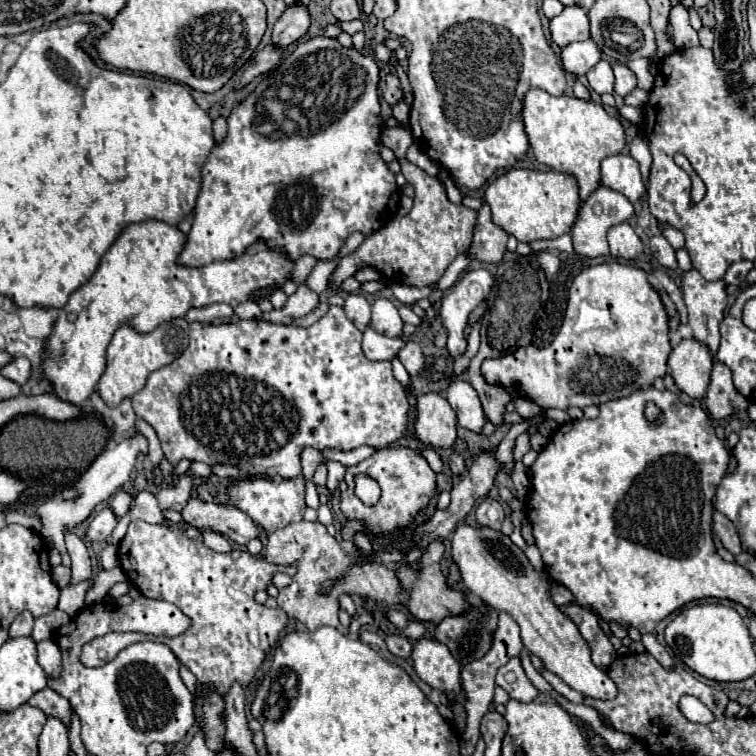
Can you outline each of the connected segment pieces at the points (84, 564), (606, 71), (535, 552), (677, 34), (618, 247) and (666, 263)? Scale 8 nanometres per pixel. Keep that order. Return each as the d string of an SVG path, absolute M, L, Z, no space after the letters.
M64 532L64 538L66 538L68 554L72 558L72 584L88 580L92 574L92 562L84 542L74 532Z
M600 60L588 74L588 84L598 94L614 94L614 74L608 60Z
M529 545L529 547L526 548L525 550L525 554L535 570L538 570L538 571L543 570L544 564L541 559L540 552L536 547L536 545Z
M680 4L670 10L670 28L672 28L672 40L676 48L694 48L700 46L698 32L688 22L688 10Z
M622 222L608 232L608 244L610 244L610 254L612 258L624 258L632 260L636 254L644 250L638 234L628 222Z
M662 234L650 236L650 250L652 250L652 254L658 258L658 262L664 268L672 268L672 270L678 268L678 262L676 262L676 256L674 256L674 248L668 244L668 240Z

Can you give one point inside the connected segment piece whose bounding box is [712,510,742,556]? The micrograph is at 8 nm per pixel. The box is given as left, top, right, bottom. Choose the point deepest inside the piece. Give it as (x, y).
(722, 526)

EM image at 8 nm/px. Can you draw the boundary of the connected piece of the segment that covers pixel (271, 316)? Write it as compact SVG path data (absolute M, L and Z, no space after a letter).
M304 284L298 286L296 294L292 294L282 310L272 310L264 314L264 320L274 324L292 324L294 318L302 318L318 306L318 294L306 288Z

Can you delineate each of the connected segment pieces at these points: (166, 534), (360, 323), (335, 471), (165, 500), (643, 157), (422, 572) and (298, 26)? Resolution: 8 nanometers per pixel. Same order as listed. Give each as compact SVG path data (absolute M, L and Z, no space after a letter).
M166 518L162 524L148 524L144 520L130 522L118 550L124 574L144 596L176 604L192 620L192 626L176 638L136 632L110 632L94 638L84 646L80 656L86 666L100 666L114 660L120 650L134 642L152 640L170 646L176 658L196 676L196 680L202 686L214 686L220 696L226 696L234 682L248 686L254 680L256 670L278 642L282 628L288 624L284 610L258 604L254 594L258 590L266 590L276 572L286 572L292 576L296 566L272 564L240 550L218 554L202 540L202 532L194 526L174 524Z
M348 294L344 312L358 330L364 330L370 324L370 304L362 294Z
M328 462L328 488L333 492L338 488L338 484L344 480L346 468L340 462Z
M185 473L179 476L176 485L170 486L170 488L166 488L166 490L160 490L160 492L158 492L160 508L162 508L162 510L181 512L184 504L186 504L188 498L190 498L193 479L190 474Z
M636 136L630 142L630 156L640 164L642 178L648 180L648 176L650 176L650 164L652 164L652 156L650 156L650 150L648 150L648 142L644 138Z
M432 542L426 552L422 554L422 558L418 560L418 568L414 570L410 564L402 564L396 570L396 576L400 580L402 590L408 592L410 600L408 600L408 610L412 616L416 616L418 620L430 620L430 622L440 622L446 616L456 616L462 614L464 610L468 610L468 602L464 598L462 592L452 590L446 586L446 578L440 572L440 560L444 554L444 546L442 542Z
M294 2L292 6L288 6L284 10L280 20L276 22L274 32L272 32L272 42L278 48L286 48L292 42L296 42L298 38L302 38L306 34L308 26L310 26L308 8L304 4L300 4L300 2Z

